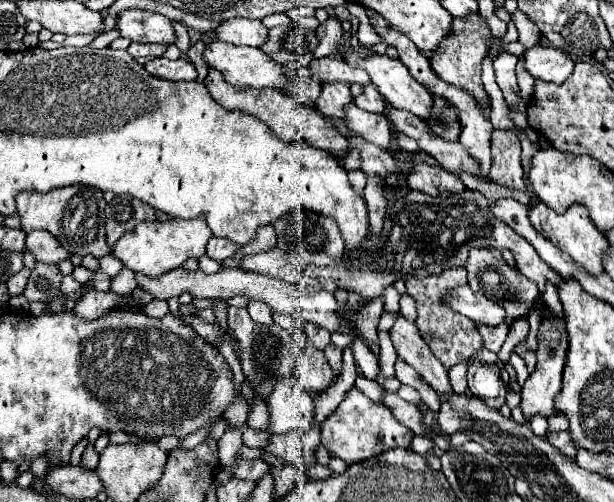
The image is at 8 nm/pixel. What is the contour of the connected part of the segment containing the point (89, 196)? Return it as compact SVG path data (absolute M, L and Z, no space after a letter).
M64 186L50 190L46 194L40 192L20 192L16 196L16 208L22 218L22 230L30 232L36 228L48 230L56 240L68 248L70 254L92 254L94 258L100 258L104 254L110 254L110 248L106 246L106 232L104 232L104 198L102 190L92 186Z

